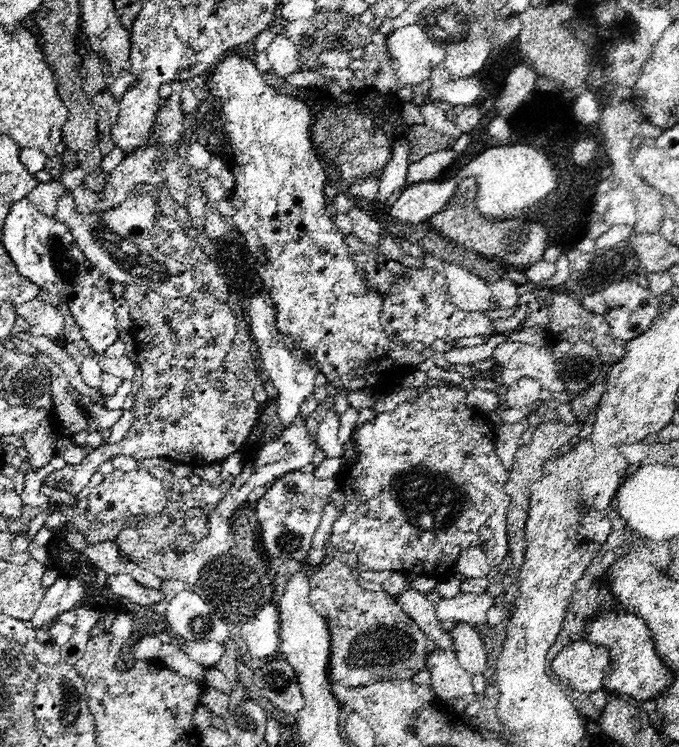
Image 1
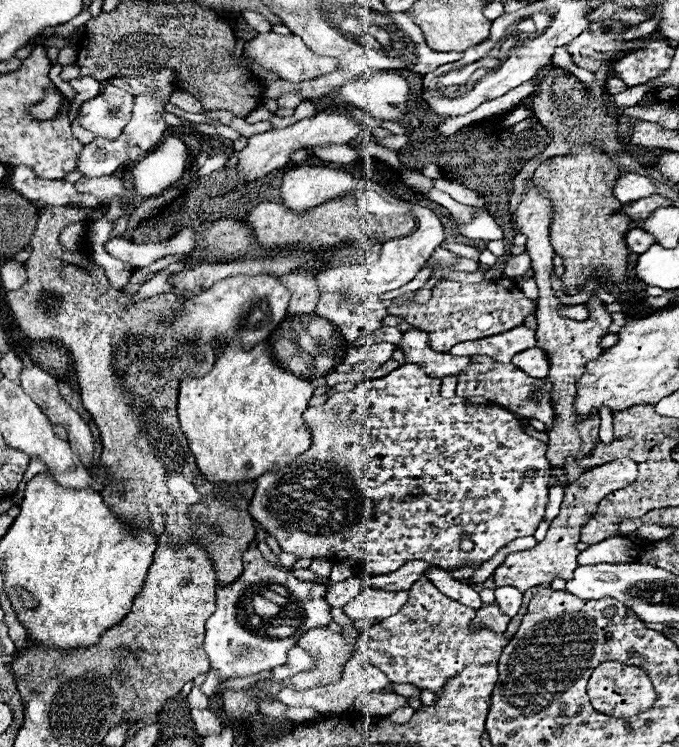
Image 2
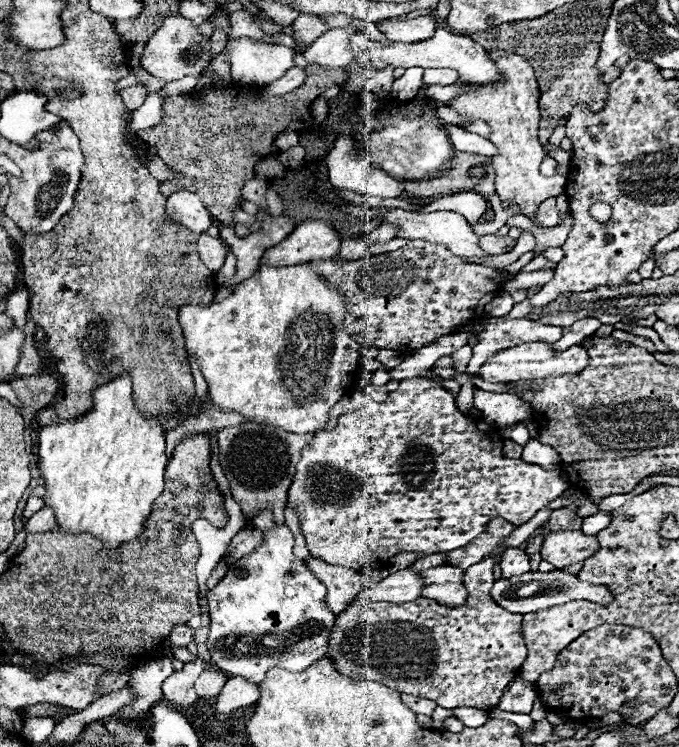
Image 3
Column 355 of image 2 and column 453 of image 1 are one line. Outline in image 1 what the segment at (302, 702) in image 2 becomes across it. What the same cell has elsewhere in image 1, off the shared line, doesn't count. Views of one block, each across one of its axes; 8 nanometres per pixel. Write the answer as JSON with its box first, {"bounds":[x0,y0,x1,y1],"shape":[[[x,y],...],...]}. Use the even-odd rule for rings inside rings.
{"bounds":[426,650,472,702],"shape":[[[434,650],[426,658],[426,668],[432,674],[430,688],[440,700],[452,702],[456,698],[472,694],[472,682],[470,682],[472,676],[458,666],[454,656]]]}

